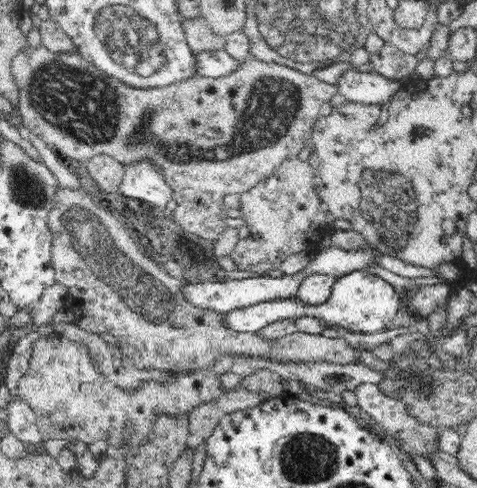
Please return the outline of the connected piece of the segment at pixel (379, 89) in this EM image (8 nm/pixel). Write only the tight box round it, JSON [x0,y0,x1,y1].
[337,67,401,104]

